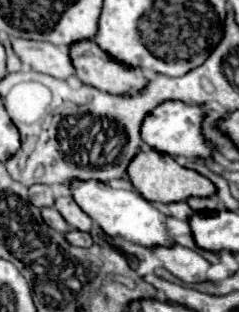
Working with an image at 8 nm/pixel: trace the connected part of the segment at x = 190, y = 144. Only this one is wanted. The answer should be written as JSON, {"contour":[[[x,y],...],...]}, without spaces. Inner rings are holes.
{"contour":[[[166,101],[158,105],[142,123],[142,139],[156,151],[172,157],[188,157],[210,161],[214,147],[202,135],[202,121],[206,111],[200,105],[188,105],[182,101]]]}

